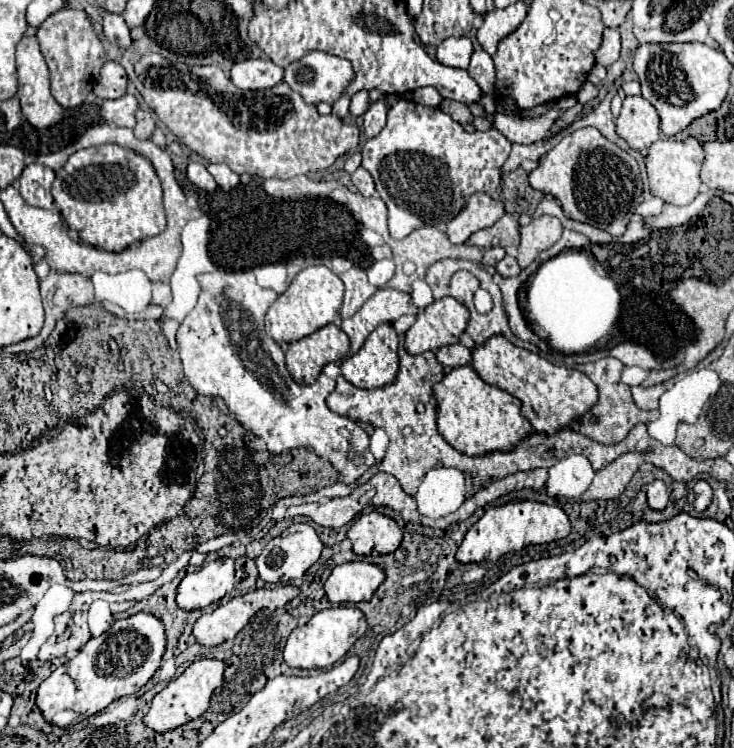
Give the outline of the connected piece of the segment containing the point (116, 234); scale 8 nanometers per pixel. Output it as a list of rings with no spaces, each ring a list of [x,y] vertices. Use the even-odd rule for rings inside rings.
[[[117,144],[91,146],[75,152],[57,172],[51,194],[71,232],[95,248],[121,252],[137,240],[165,230],[163,188],[153,164]]]

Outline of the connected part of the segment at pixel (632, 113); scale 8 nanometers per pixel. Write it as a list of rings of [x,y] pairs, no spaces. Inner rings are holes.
[[[627,96],[615,122],[617,134],[641,154],[659,138],[659,116],[643,96]]]

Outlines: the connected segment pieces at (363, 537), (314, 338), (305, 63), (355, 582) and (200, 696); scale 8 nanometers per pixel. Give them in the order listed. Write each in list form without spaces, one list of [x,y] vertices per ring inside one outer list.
[[[373,510],[353,522],[347,538],[353,542],[355,554],[377,556],[395,552],[403,540],[403,530],[393,518]]]
[[[327,324],[317,332],[287,344],[285,366],[299,384],[311,384],[325,364],[341,360],[349,352],[347,334],[335,324]]]
[[[313,50],[309,54],[305,54],[303,58],[291,62],[287,68],[285,68],[285,82],[303,96],[303,100],[307,104],[319,104],[319,102],[329,102],[333,104],[341,92],[345,90],[347,82],[351,82],[353,78],[353,68],[351,68],[351,62],[347,62],[345,58],[339,58],[339,56],[333,56],[333,54],[327,54],[327,52],[319,52],[319,50]]]
[[[355,560],[333,568],[331,576],[325,582],[325,594],[333,604],[357,604],[371,600],[373,592],[383,580],[383,566]]]
[[[215,658],[195,660],[179,678],[171,680],[167,688],[163,688],[159,694],[155,694],[155,698],[151,700],[149,712],[145,714],[145,724],[149,728],[153,728],[155,732],[167,732],[167,730],[179,728],[179,726],[199,718],[209,708],[213,690],[223,684],[223,668],[225,668],[225,662],[215,660]]]

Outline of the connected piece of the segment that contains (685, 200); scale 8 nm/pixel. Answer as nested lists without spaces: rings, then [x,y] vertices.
[[[689,136],[685,140],[657,140],[645,156],[651,194],[675,206],[685,206],[693,202],[701,186],[701,180],[699,180],[701,164],[703,164],[703,148],[695,138]]]

